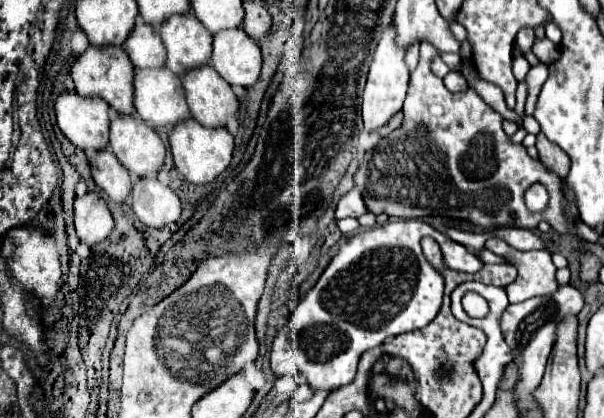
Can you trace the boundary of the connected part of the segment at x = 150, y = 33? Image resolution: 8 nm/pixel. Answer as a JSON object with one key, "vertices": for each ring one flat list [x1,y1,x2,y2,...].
{"vertices":[[137,19,135,31,129,35,129,41,125,43,125,53,129,55,133,67,139,69,151,69,151,67,165,67,167,53,161,41,161,35,157,29,145,27,141,19]]}

